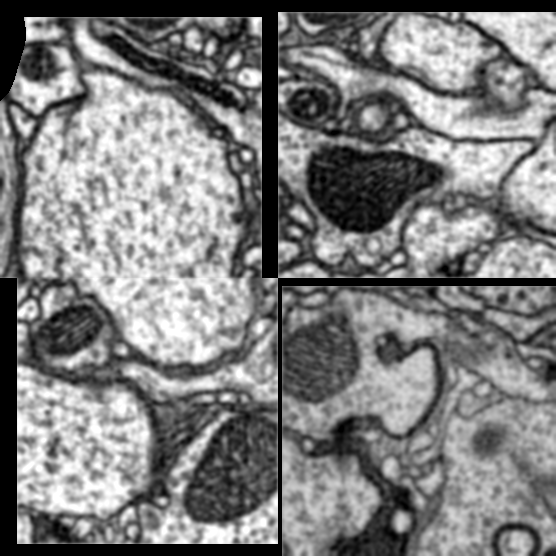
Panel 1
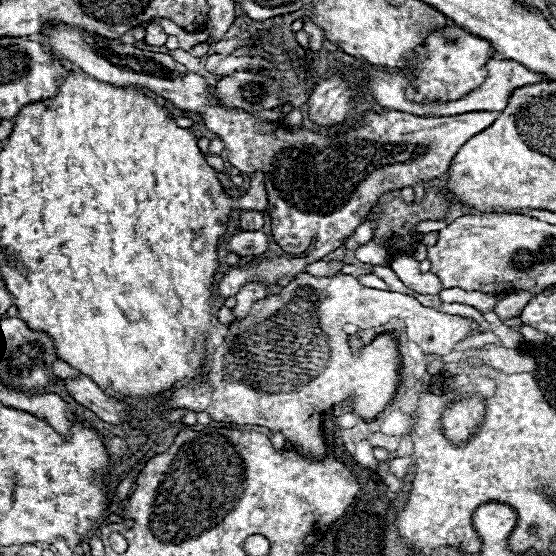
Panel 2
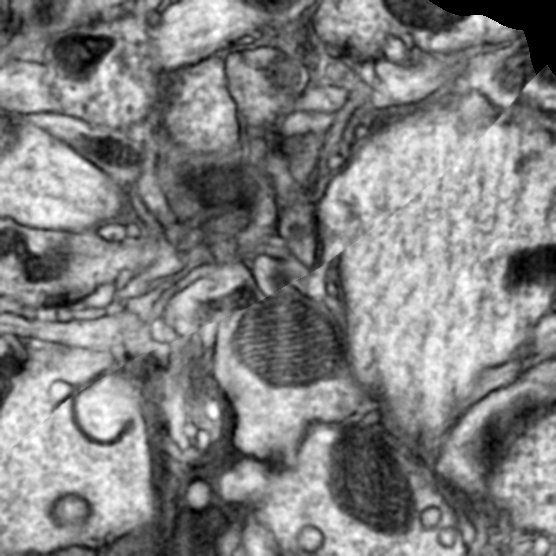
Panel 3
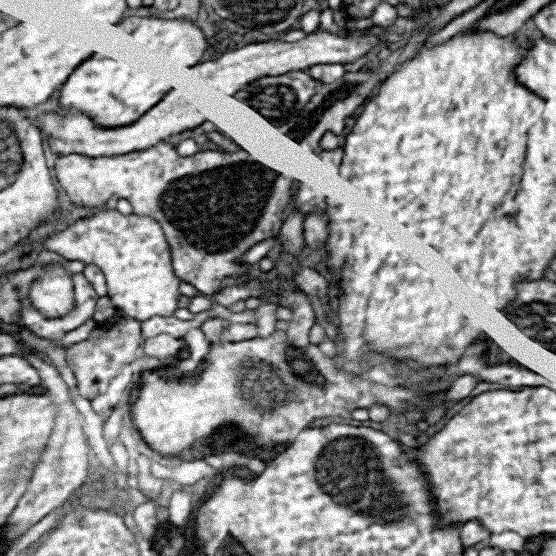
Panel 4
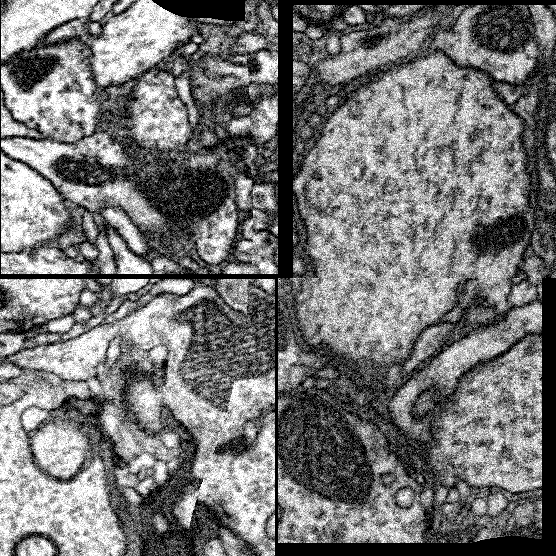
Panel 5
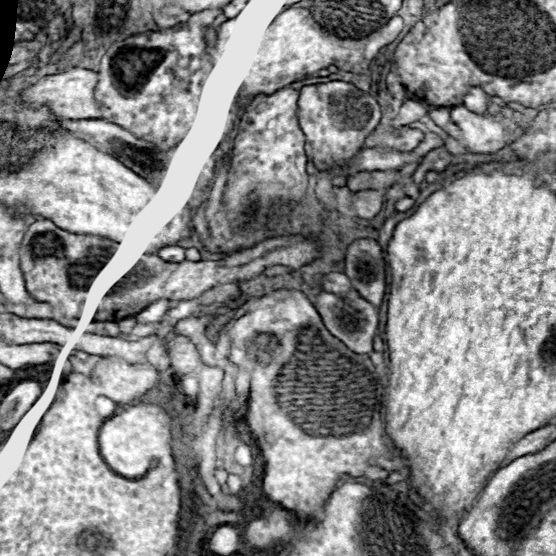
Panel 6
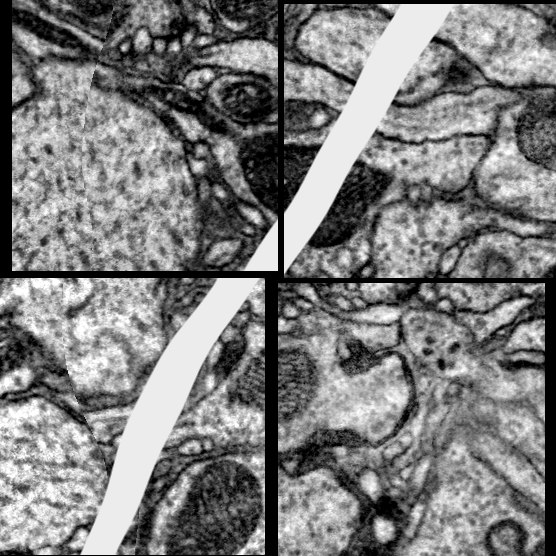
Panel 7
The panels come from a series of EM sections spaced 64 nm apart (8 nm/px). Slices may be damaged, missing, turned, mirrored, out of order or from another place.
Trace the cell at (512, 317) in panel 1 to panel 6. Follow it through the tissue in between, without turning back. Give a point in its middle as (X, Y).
(154, 313)

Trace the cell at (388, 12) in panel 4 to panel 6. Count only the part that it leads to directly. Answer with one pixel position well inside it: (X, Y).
(476, 101)

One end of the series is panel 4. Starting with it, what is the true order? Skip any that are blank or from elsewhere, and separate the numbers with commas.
4, 7, 1, 2, 5, 3, 6

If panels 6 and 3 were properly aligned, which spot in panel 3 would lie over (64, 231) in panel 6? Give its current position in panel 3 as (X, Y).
(24, 226)

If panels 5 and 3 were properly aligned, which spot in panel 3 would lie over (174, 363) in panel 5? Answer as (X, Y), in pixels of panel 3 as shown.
(225, 335)

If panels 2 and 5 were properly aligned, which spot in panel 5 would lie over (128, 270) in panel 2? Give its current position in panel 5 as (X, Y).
(400, 244)

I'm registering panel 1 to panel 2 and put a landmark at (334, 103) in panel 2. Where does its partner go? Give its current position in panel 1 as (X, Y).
(381, 119)

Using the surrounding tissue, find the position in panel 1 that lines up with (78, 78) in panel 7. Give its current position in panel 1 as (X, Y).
(121, 83)

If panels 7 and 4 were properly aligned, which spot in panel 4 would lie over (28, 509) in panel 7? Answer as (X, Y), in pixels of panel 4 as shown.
(527, 494)

